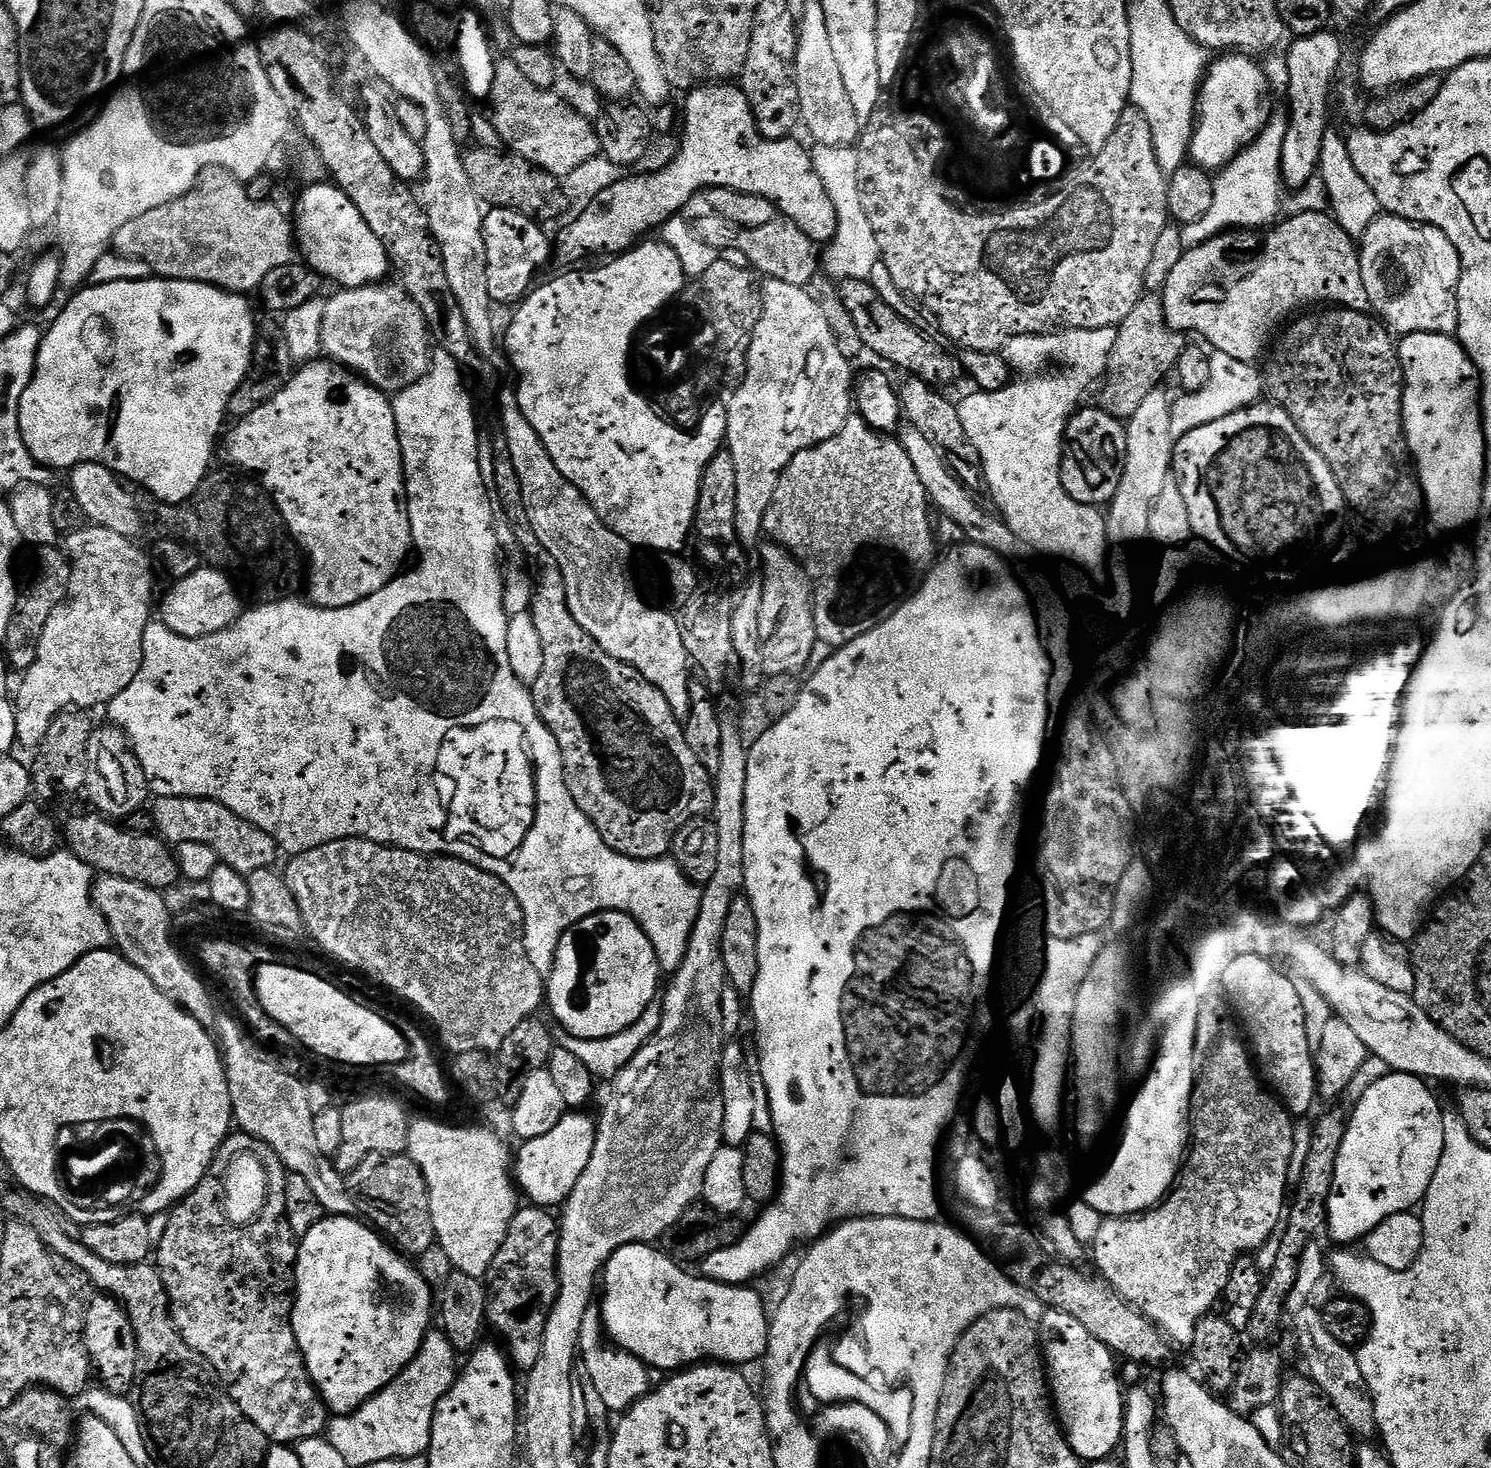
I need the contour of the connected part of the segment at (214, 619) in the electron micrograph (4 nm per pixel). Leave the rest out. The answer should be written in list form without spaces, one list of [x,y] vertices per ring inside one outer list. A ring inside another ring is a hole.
[[[201,566],[197,572],[175,581],[171,587],[172,589],[165,594],[164,601],[161,604],[159,601],[158,616],[160,612],[159,619],[163,624],[182,638],[202,638],[210,634],[218,634],[231,626],[242,614],[241,593],[237,585],[233,577],[227,572],[221,572],[219,568]]]

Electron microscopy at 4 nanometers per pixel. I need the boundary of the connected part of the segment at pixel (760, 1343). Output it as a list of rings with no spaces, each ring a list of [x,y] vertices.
[[[648,1242],[624,1244],[618,1248],[602,1269],[602,1319],[607,1339],[615,1347],[634,1354],[652,1370],[683,1370],[699,1362],[745,1366],[759,1356],[761,1359],[768,1350],[770,1323],[770,1312],[769,1309],[764,1309],[763,1298],[752,1286],[719,1284],[700,1274],[691,1276],[684,1268],[687,1267],[681,1266],[667,1252]]]

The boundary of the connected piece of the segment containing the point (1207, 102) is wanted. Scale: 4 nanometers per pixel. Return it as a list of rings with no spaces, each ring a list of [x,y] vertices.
[[[1224,54],[1221,60],[1213,59],[1209,63],[1208,70],[1204,74],[1204,79],[1201,83],[1200,90],[1198,93],[1198,99],[1196,101],[1196,113],[1194,115],[1194,127],[1192,130],[1192,138],[1190,141],[1190,160],[1191,163],[1195,164],[1198,168],[1205,170],[1218,170],[1225,164],[1233,159],[1237,150],[1244,144],[1247,143],[1261,128],[1262,121],[1265,119],[1264,116],[1264,72],[1255,64],[1253,57],[1248,54]]]

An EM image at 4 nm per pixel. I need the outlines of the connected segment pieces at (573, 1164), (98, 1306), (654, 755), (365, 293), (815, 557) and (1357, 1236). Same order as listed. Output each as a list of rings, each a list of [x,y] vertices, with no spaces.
[[[566,1114],[544,1136],[523,1141],[520,1153],[514,1156],[514,1180],[519,1191],[529,1196],[533,1205],[549,1210],[563,1205],[568,1195],[574,1190],[586,1162],[590,1160],[592,1146],[596,1141],[593,1117]]]
[[[96,1294],[89,1304],[87,1301],[84,1308],[84,1341],[93,1369],[98,1376],[100,1372],[99,1383],[110,1392],[127,1393],[129,1391],[127,1388],[136,1384],[138,1342],[128,1311],[116,1297]]]
[[[537,595],[534,604],[548,616],[538,616],[538,614],[532,616],[532,625],[534,630],[538,630],[538,638],[540,639],[540,669],[536,675],[536,681],[530,685],[530,691],[534,706],[540,715],[540,721],[548,727],[550,734],[554,734],[554,738],[560,747],[564,777],[566,778],[566,786],[570,790],[570,798],[574,798],[578,810],[582,810],[582,814],[586,814],[586,818],[598,830],[602,842],[606,842],[606,846],[610,846],[610,850],[635,860],[659,860],[667,857],[672,847],[673,833],[685,821],[704,818],[711,813],[714,802],[713,773],[701,763],[700,759],[690,750],[690,746],[686,746],[684,724],[670,710],[670,704],[666,702],[666,694],[662,694],[662,690],[658,690],[658,686],[654,686],[645,676],[638,674],[636,668],[631,668],[626,662],[606,654],[606,650],[602,650],[602,646],[598,646],[598,642],[594,642],[594,638],[590,638],[590,634],[586,634],[586,630],[582,630],[582,626],[578,626],[578,622],[574,622],[563,595]]]
[[[381,282],[367,284],[364,288],[346,288],[337,291],[337,296],[324,306],[320,346],[323,355],[341,368],[373,384],[379,392],[395,394],[406,386],[414,386],[418,378],[428,373],[430,363],[430,333],[428,324],[422,318],[422,310],[406,294],[399,283]]]
[[[858,414],[849,415],[848,420],[842,426],[842,430],[838,430],[838,434],[834,434],[826,442],[815,444],[812,448],[794,454],[792,461],[780,473],[780,481],[776,484],[772,501],[764,515],[764,532],[769,541],[781,544],[804,567],[804,573],[808,575],[809,581],[811,581],[812,617],[814,618],[816,635],[821,641],[825,640],[826,643],[832,644],[831,646],[848,643],[857,630],[863,629],[869,621],[881,615],[880,607],[915,572],[917,574],[923,573],[933,563],[934,557],[937,555],[936,540],[932,537],[932,524],[928,521],[928,512],[930,513],[928,495],[922,486],[922,482],[918,482],[918,473],[914,471],[914,464],[910,462],[910,458],[906,454],[904,447],[900,445],[899,439],[873,430]]]
[[[1391,1071],[1389,1076],[1370,1086],[1364,1096],[1355,1103],[1354,1107],[1356,1107],[1356,1110],[1352,1116],[1350,1114],[1350,1119],[1347,1121],[1348,1129],[1342,1138],[1342,1150],[1338,1150],[1338,1170],[1334,1170],[1334,1190],[1330,1194],[1330,1202],[1328,1203],[1328,1227],[1326,1232],[1329,1237],[1332,1235],[1340,1243],[1337,1245],[1352,1246],[1355,1245],[1352,1244],[1355,1240],[1363,1241],[1371,1235],[1375,1228],[1386,1222],[1391,1216],[1413,1211],[1427,1197],[1428,1190],[1432,1186],[1432,1179],[1436,1176],[1440,1159],[1444,1153],[1444,1112],[1442,1111],[1442,1107],[1440,1108],[1439,1102],[1436,1101],[1435,1094],[1427,1087],[1431,1088],[1419,1076],[1411,1076],[1405,1072]]]

